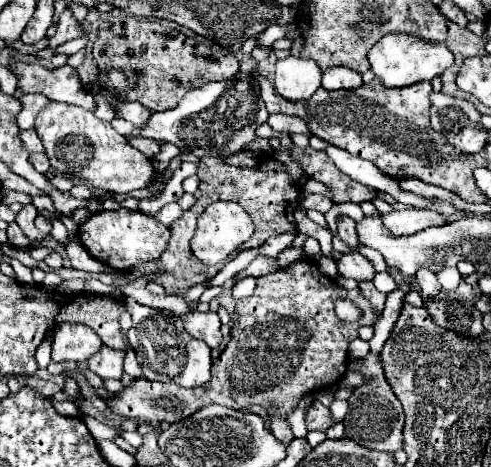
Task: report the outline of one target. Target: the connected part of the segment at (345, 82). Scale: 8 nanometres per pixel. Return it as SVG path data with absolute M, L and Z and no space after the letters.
M332 67L326 69L322 73L322 87L328 91L334 89L358 89L360 83L360 75L356 71L350 71L346 67Z

